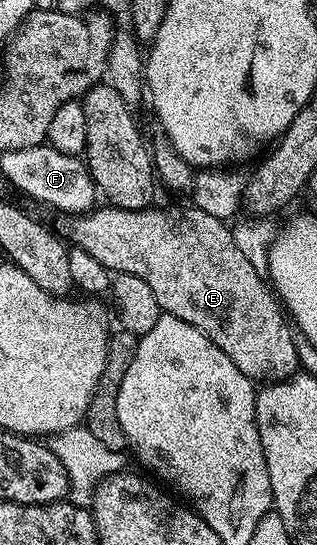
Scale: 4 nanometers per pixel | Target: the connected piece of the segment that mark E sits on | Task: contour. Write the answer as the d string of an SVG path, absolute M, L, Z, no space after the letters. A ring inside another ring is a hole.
M101 206L96 207L86 215L68 215L66 219L63 220L65 221L63 224L64 229L62 228L66 239L70 241L74 247L87 251L101 266L107 268L112 273L136 275L137 278L143 279L146 285L153 290L154 297L157 298L157 302L166 315L181 318L181 322L189 322L189 326L201 330L201 334L205 334L205 338L209 338L220 350L225 354L229 354L233 366L237 366L237 370L241 370L241 374L245 374L253 382L285 380L287 377L293 376L296 372L300 371L299 345L297 343L296 333L289 323L288 313L285 311L282 303L276 298L271 286L265 279L264 273L255 270L252 263L249 262L249 259L245 258L245 254L241 254L241 251L239 251L234 244L232 229L228 227L224 221L218 220L210 214L205 214L204 210L194 206L187 206L187 208L158 208L158 206L152 206L150 208L142 208L140 212L137 210L125 210L124 208L114 206L106 207L107 208L101 208Z

